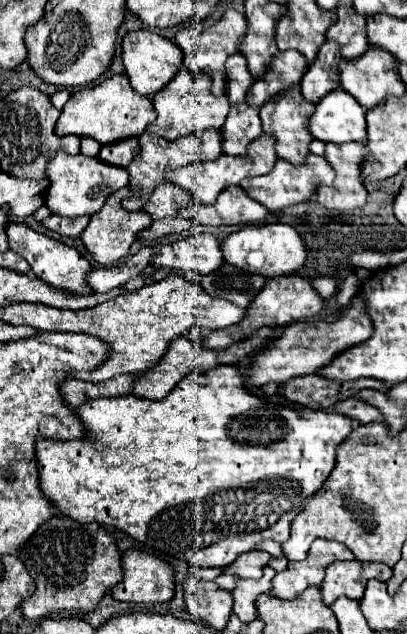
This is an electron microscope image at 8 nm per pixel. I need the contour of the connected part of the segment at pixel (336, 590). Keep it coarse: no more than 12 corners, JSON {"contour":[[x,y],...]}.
{"contour":[[361,561],[331,563],[323,603],[361,599],[369,579],[389,581],[391,567]]}

